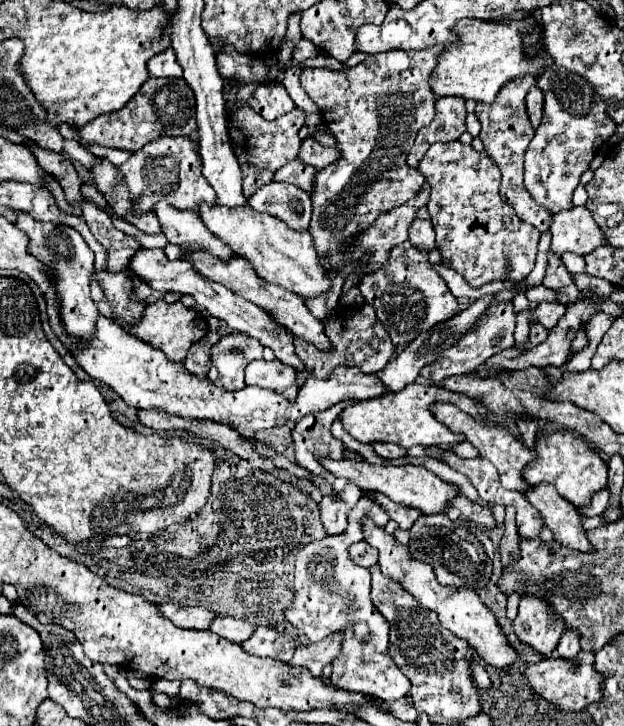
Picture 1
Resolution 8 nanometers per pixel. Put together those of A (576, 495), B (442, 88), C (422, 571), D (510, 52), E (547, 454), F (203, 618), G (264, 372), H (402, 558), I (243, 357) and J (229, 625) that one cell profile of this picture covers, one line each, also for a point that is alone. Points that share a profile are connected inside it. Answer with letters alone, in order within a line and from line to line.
A E
B D
C H
F
G
I
J

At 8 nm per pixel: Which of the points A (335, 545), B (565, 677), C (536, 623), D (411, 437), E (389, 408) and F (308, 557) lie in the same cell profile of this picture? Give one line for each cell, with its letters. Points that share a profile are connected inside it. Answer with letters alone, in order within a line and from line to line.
A F
B
C
D E

